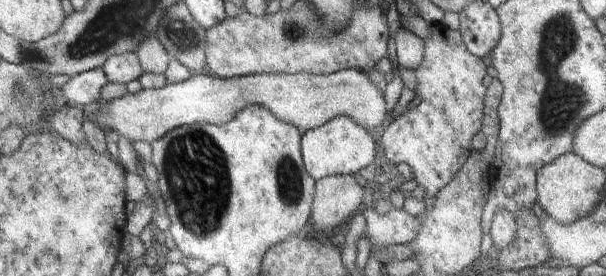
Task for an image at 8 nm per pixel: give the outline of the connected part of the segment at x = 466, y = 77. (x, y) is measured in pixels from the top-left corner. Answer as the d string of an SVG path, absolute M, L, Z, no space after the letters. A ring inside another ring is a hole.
M442 23L432 24L430 35L423 41L423 58L420 65L413 70L417 79L414 88L414 107L410 107L400 117L390 123L380 137L384 153L383 167L391 170L398 163L406 163L418 184L421 199L425 197L435 199L441 187L444 187L458 173L463 163L468 159L471 149L471 139L480 132L483 116L483 99L487 88L482 85L482 77L486 74L486 66L482 58L472 55L462 43L460 32L446 28Z

